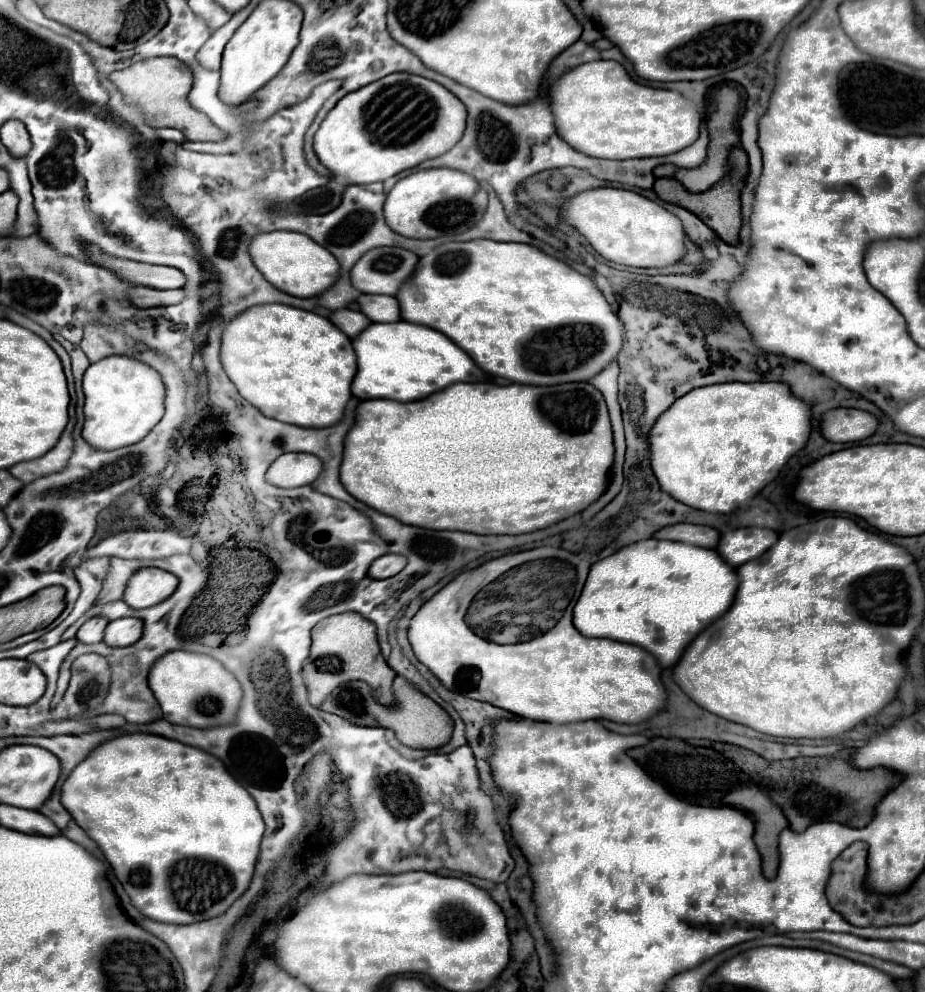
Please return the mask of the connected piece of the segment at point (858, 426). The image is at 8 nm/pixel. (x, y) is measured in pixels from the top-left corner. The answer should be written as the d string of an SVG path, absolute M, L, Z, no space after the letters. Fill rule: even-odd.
M833 409L823 415L823 437L833 443L857 443L871 437L879 419L861 409Z

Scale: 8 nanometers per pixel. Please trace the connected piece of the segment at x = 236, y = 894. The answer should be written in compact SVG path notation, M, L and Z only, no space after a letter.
M131 733L131 735L121 735L111 741L105 741L103 745L95 747L87 759L83 759L75 771L67 777L63 791L61 791L61 803L63 807L71 813L75 823L101 847L105 859L113 867L115 877L131 897L133 905L149 919L161 921L161 923L175 923L175 925L189 925L205 919L213 919L223 915L251 885L255 863L259 857L259 845L265 833L265 823L263 817L251 799L251 795L235 781L235 777L227 771L221 759L213 757L211 753L183 745L173 739L165 739L159 735L147 735L147 733Z

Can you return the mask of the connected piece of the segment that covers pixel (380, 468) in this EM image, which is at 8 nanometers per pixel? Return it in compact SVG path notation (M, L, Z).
M457 383L429 395L423 401L399 403L391 399L369 399L357 407L357 421L345 439L345 455L341 463L341 483L359 501L369 507L391 515L395 519L405 519L405 525L417 525L423 529L447 529L447 531L467 531L479 535L523 535L539 529L547 529L575 513L581 513L591 503L595 503L609 487L609 469L613 465L613 431L603 403L603 395L591 387L591 383L565 383L553 387L531 387L515 383L515 399L507 391L499 391L495 383Z

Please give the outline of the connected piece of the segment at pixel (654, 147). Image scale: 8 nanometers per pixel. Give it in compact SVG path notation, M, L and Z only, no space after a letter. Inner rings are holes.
M591 61L567 71L551 87L551 111L559 135L577 151L603 159L663 157L693 145L701 115L677 91L641 85L617 61Z

